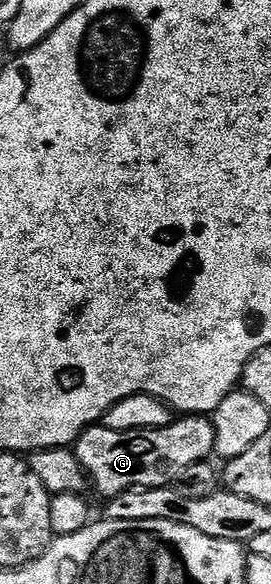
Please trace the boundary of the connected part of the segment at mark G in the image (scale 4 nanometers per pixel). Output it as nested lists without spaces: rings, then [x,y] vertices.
[[[188,414],[158,429],[120,433],[111,431],[104,423],[88,426],[77,436],[75,452],[92,488],[108,499],[128,489],[170,486],[183,468],[206,461],[214,454],[214,441],[212,418],[206,414]]]

